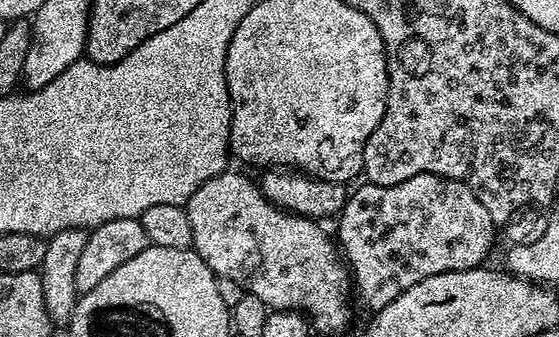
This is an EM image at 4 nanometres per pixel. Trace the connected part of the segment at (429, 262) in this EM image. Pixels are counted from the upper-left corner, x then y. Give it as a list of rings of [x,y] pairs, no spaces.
[[[420,172],[395,186],[375,186],[368,182],[362,185],[348,193],[336,221],[335,240],[351,273],[356,295],[357,292],[361,295],[369,310],[387,306],[403,290],[415,286],[415,282],[423,282],[423,278],[431,278],[431,274],[480,268],[488,261],[485,259],[493,248],[495,225],[491,214],[487,214],[487,206],[461,180]]]

